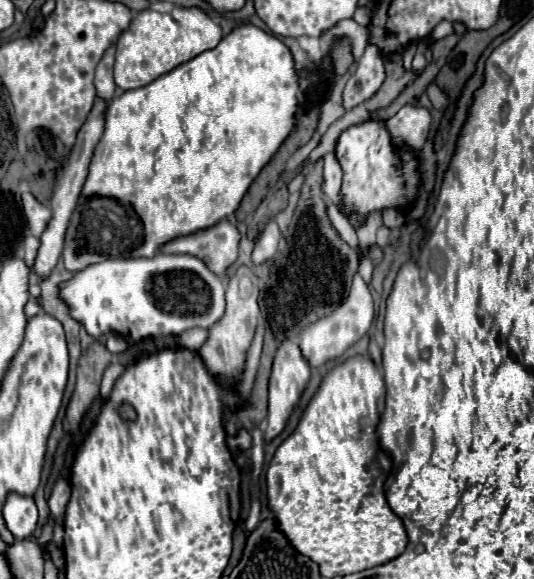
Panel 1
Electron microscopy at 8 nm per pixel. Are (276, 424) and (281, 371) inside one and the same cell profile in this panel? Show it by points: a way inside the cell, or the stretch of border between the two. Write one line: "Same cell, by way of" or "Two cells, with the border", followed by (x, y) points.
Same cell, by way of (282, 398)

